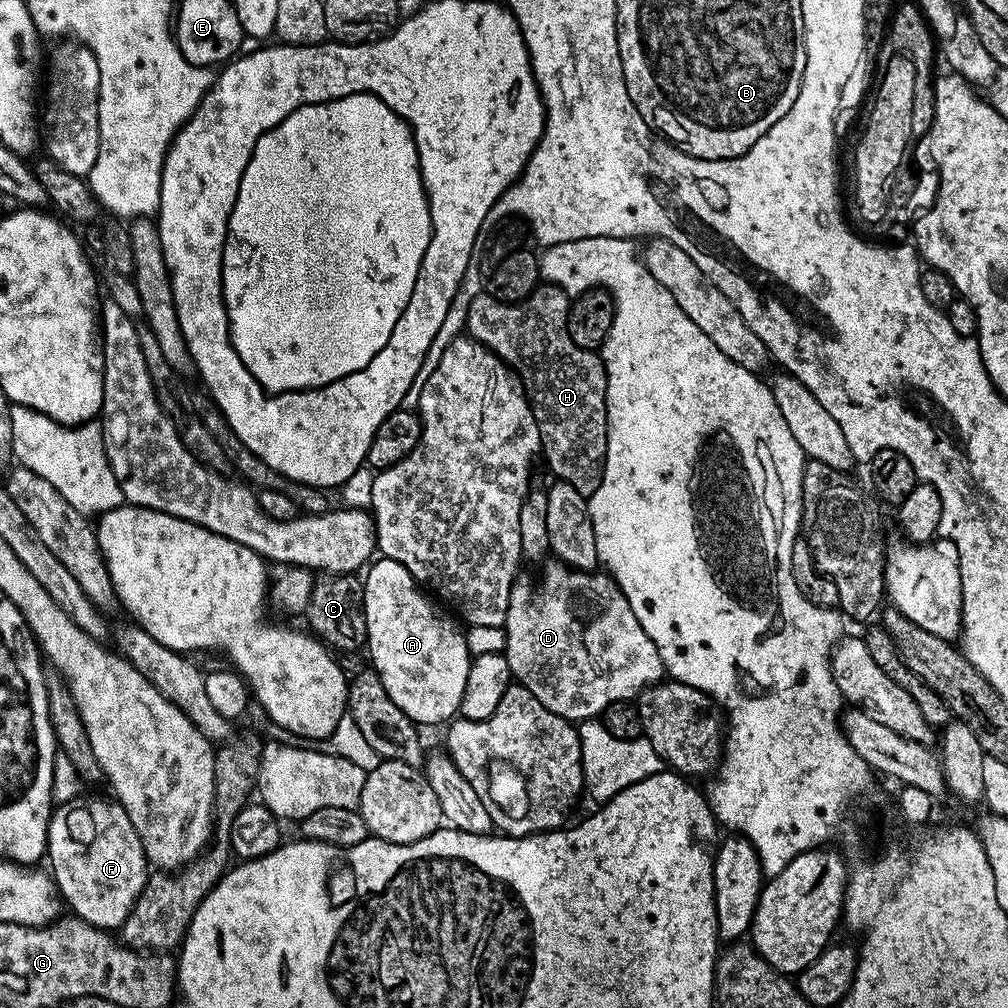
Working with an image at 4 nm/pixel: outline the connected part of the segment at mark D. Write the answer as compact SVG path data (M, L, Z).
M559 562L545 563L543 568L540 593L533 598L532 604L513 602L506 614L503 630L508 637L503 655L515 683L530 690L546 710L573 722L592 722L611 704L620 700L635 701L644 689L665 679L664 663L654 642L646 630L642 630L638 618L634 618L634 610L630 610L626 594L622 594L607 572L577 570Z

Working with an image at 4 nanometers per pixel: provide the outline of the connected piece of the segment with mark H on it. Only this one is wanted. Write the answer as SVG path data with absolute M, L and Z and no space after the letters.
M547 282L527 296L525 300L508 304L492 295L491 291L481 291L468 311L467 335L486 346L520 377L524 383L524 393L532 407L534 418L540 431L542 460L548 463L556 480L564 480L578 494L585 498L594 494L604 477L604 463L608 449L608 415L606 414L606 386L608 375L604 362L595 351L580 348L568 333L568 309L570 297L561 288Z

